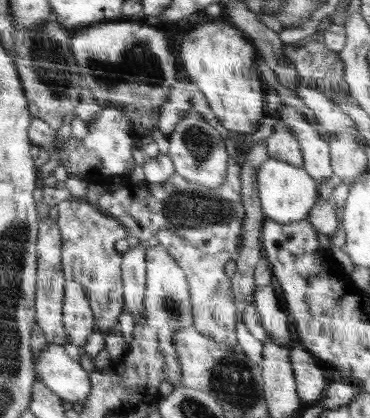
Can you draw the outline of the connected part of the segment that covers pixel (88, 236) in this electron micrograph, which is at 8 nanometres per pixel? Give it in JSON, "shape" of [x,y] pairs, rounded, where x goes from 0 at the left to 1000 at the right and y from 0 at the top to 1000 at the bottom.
{"shape":[[[189,476],[151,493],[154,533],[170,569],[168,636],[178,672],[219,677],[232,694],[257,770],[276,801],[289,804],[297,782],[324,778],[319,754],[330,739],[330,670],[324,667],[324,608],[311,598],[319,572],[343,567],[343,545],[314,522],[259,510],[251,486]]]}

